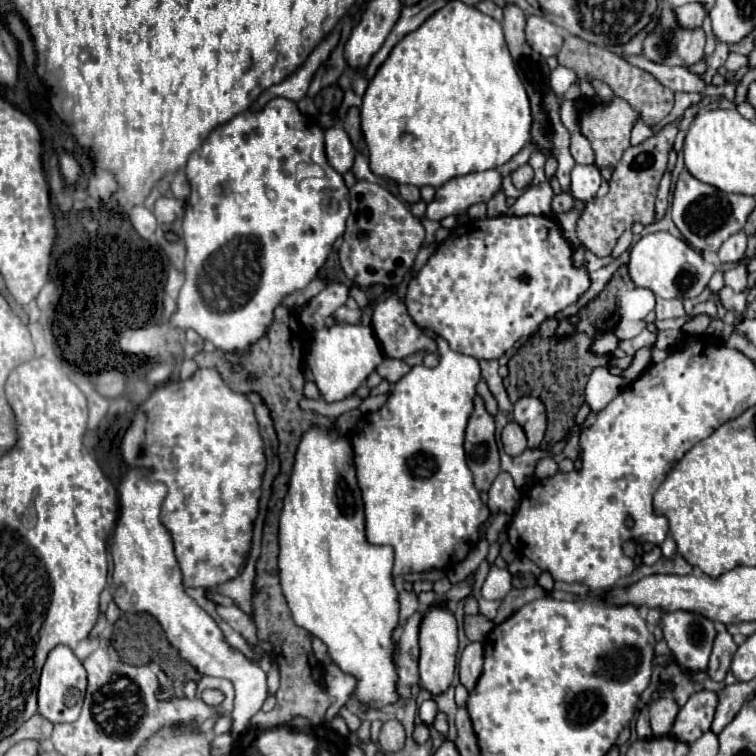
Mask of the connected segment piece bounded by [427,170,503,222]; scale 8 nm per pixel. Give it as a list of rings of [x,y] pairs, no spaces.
[[[497,170],[473,172],[451,178],[447,184],[437,188],[435,200],[427,204],[429,220],[443,220],[449,214],[467,210],[477,202],[489,202],[503,184],[503,176]]]

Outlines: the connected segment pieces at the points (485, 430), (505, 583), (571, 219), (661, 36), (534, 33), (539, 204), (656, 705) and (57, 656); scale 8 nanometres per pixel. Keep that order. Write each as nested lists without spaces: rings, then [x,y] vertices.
[[[481,396],[473,398],[473,412],[465,430],[465,454],[477,490],[487,490],[499,474],[499,450],[495,442],[495,420]]]
[[[492,566],[481,588],[481,594],[485,600],[503,600],[509,588],[513,588],[510,572],[507,572],[506,568]]]
[[[575,202],[575,210],[573,212],[563,212],[561,216],[559,216],[559,224],[561,224],[561,232],[563,232],[563,236],[565,236],[565,240],[569,240],[569,244],[571,244],[571,248],[573,250],[577,250],[579,248],[579,240],[577,240],[577,234],[575,234],[575,222],[577,222],[577,218],[579,218],[579,212],[585,208],[585,202]]]
[[[663,8],[657,26],[643,42],[643,54],[651,62],[667,66],[691,66],[703,58],[705,32],[703,28],[681,28],[673,8]]]
[[[529,16],[527,18],[525,34],[527,34],[529,46],[545,58],[557,56],[557,52],[561,50],[563,32],[555,24],[551,24],[549,20],[545,20],[541,16]]]
[[[543,182],[539,186],[529,186],[525,192],[515,200],[515,204],[507,210],[509,216],[549,216],[551,214],[551,200],[553,190],[549,182]]]
[[[661,696],[657,700],[651,702],[649,706],[651,710],[651,728],[653,728],[653,736],[667,736],[673,722],[675,722],[675,716],[679,712],[679,706],[673,698],[667,698],[667,696]]]
[[[57,646],[49,652],[47,662],[41,672],[41,682],[39,682],[39,714],[51,720],[53,724],[57,722],[75,722],[79,718],[83,698],[85,698],[85,688],[87,688],[87,672],[81,664],[81,660],[73,654],[69,646]]]

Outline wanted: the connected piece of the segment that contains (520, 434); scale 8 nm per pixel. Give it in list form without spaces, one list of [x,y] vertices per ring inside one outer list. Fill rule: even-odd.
[[[509,422],[503,432],[501,432],[501,440],[503,440],[503,448],[509,456],[519,456],[525,452],[527,448],[527,438],[523,428],[517,422]]]

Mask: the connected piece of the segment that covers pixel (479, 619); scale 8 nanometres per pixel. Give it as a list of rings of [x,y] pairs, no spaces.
[[[465,616],[465,632],[469,634],[469,640],[483,642],[485,636],[493,630],[493,622],[487,620],[485,616]]]

